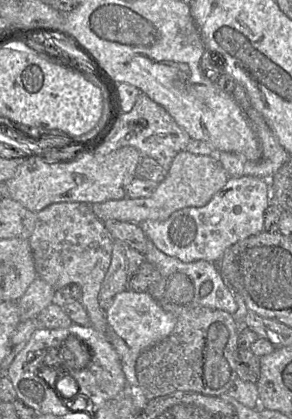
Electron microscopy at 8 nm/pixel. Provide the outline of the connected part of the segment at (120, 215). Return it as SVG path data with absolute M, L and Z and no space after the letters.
M182 150L174 157L165 179L156 186L151 196L134 199L125 197L91 204L90 208L102 222L116 220L140 225L145 220L163 221L177 210L205 206L229 178L216 155L195 155Z

